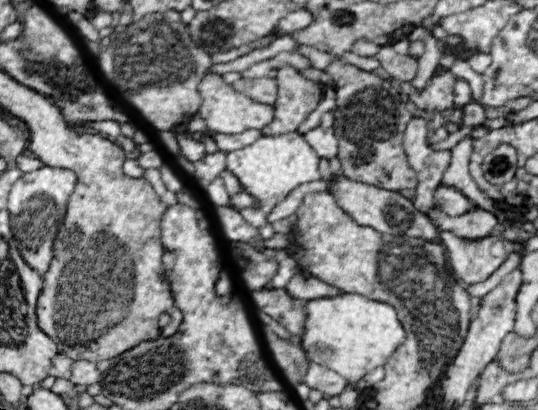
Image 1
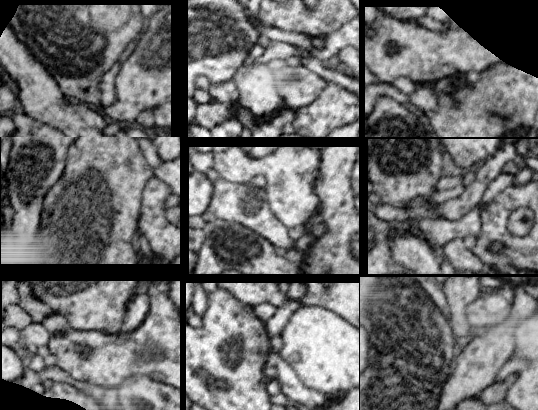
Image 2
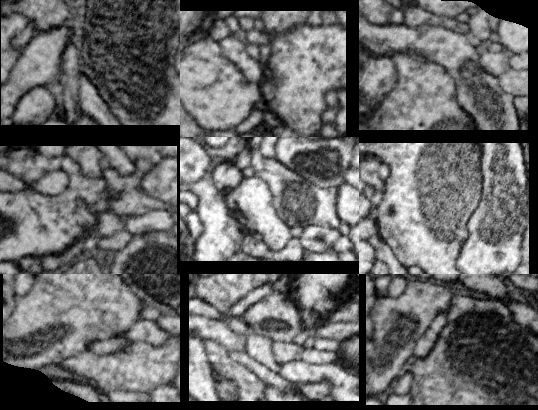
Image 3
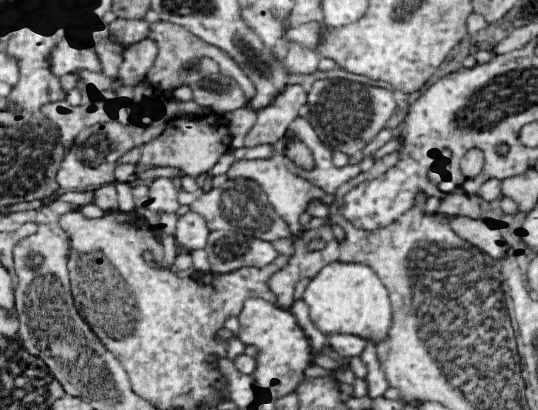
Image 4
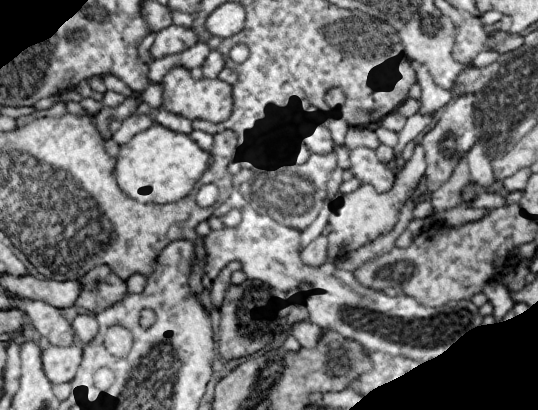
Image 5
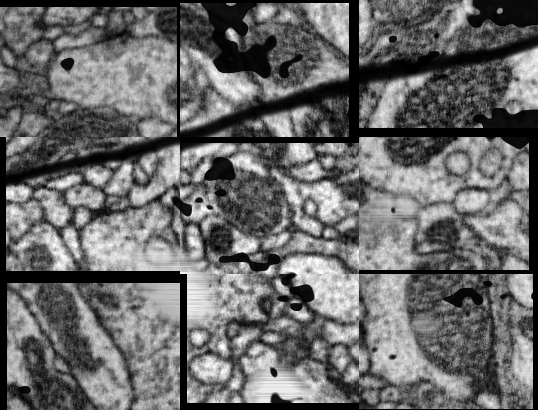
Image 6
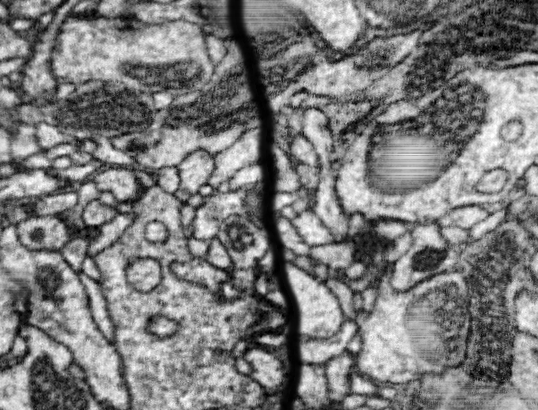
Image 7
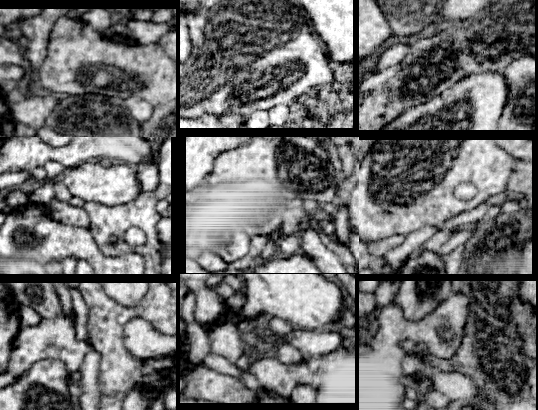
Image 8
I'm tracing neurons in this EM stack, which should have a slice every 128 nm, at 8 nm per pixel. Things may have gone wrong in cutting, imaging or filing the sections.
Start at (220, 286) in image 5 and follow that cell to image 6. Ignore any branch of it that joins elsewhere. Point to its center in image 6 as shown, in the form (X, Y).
(314, 171)

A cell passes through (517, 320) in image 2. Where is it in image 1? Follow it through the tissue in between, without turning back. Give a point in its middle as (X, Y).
(483, 340)

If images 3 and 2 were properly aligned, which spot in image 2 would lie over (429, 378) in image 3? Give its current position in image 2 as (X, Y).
(116, 23)

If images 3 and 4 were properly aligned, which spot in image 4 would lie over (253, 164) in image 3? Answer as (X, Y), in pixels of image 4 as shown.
(295, 225)

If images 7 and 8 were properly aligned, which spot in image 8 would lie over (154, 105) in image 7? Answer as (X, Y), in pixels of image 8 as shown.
(135, 114)

